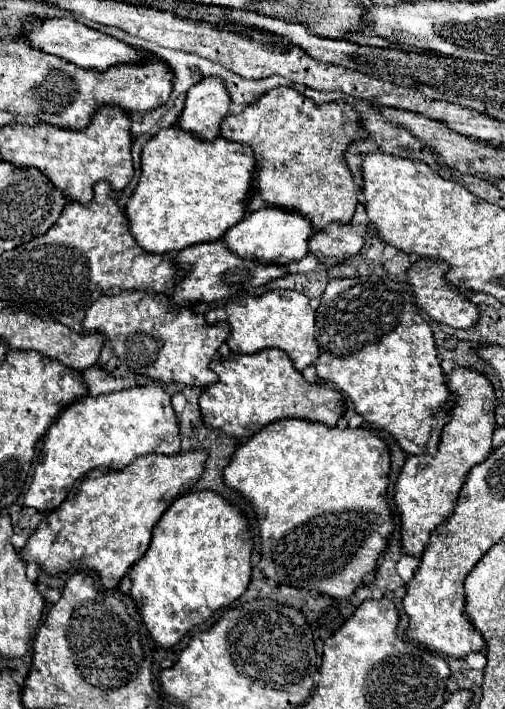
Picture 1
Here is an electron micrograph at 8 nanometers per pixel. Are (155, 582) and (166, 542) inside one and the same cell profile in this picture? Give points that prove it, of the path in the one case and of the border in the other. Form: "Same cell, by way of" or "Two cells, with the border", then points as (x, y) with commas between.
Same cell, by way of (166, 563)

